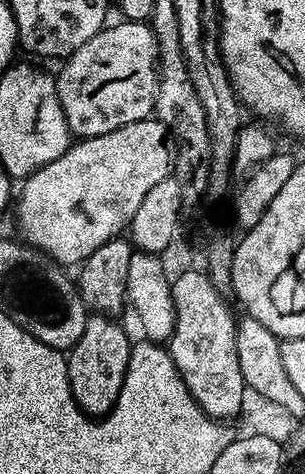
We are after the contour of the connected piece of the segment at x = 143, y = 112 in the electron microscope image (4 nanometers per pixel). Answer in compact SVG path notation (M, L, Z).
M118 20L118 25L106 24L94 37L64 62L61 74L56 74L58 96L65 111L69 130L78 138L107 135L127 123L148 121L157 107L157 88L161 83L161 47L152 28L144 21Z

